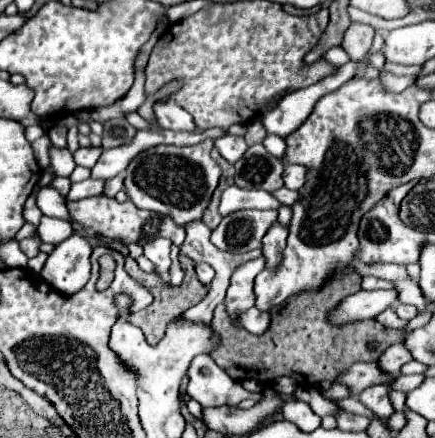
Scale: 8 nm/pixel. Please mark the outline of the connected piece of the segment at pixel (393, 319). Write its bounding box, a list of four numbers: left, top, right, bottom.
[375,309,407,327]

